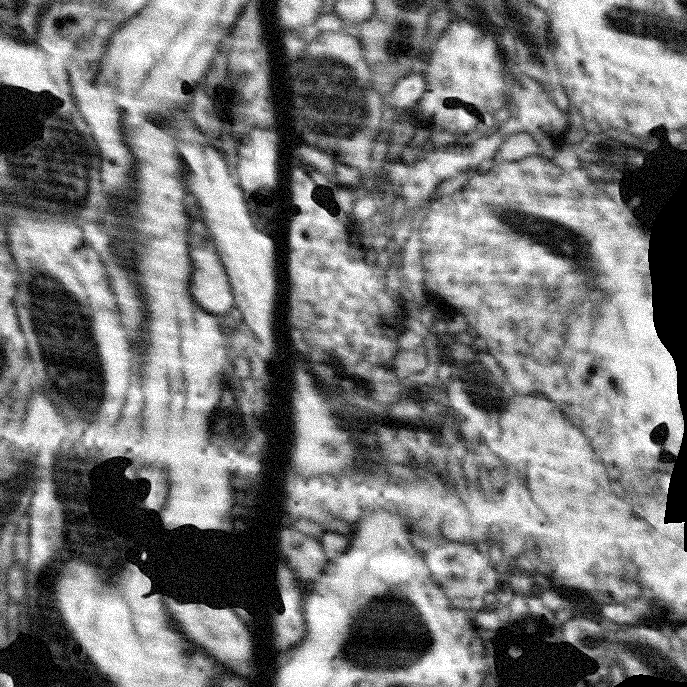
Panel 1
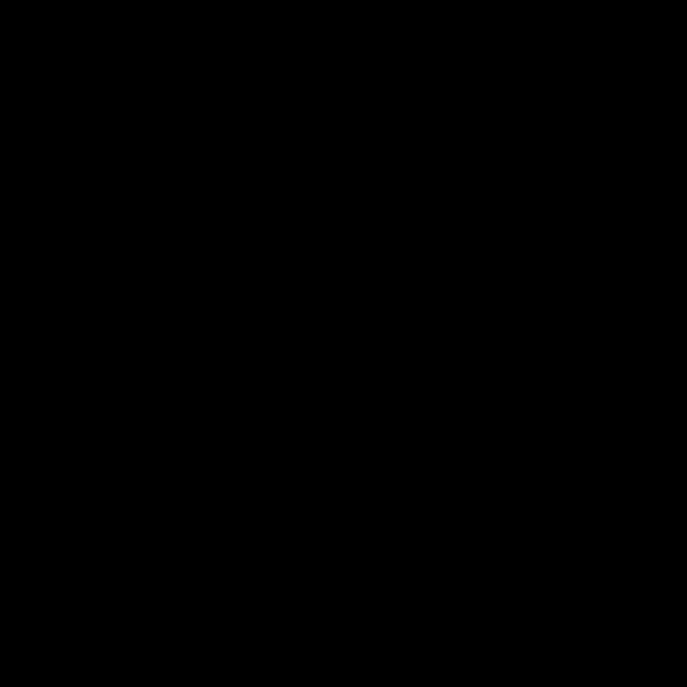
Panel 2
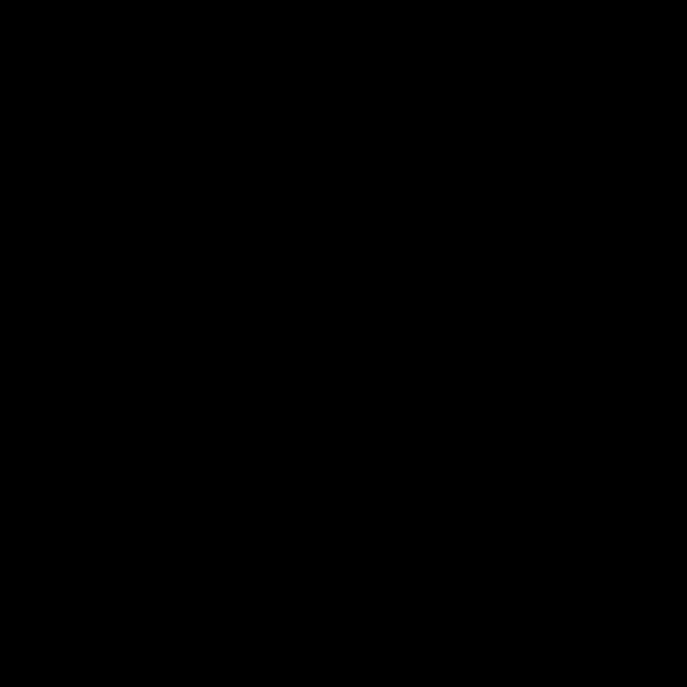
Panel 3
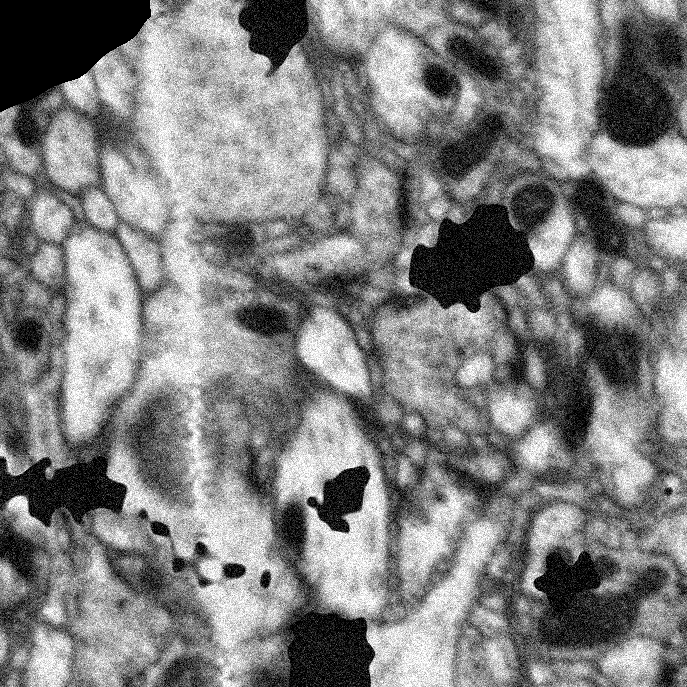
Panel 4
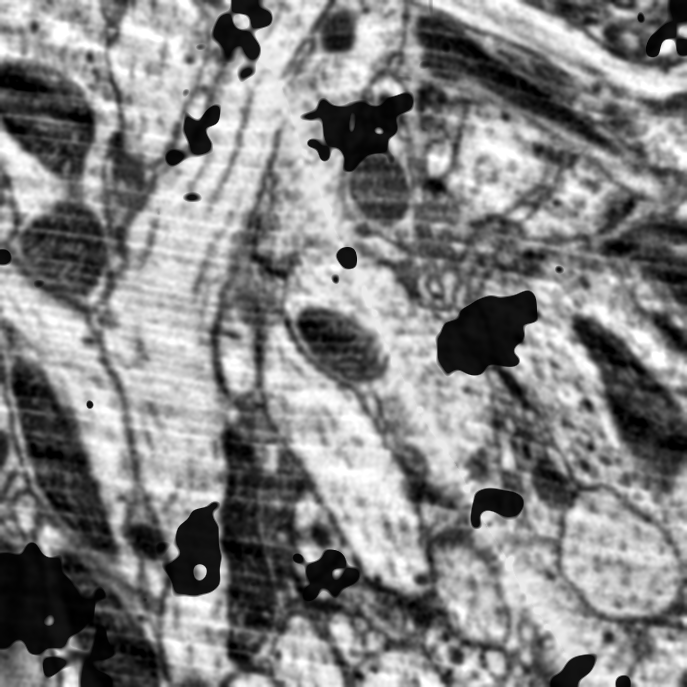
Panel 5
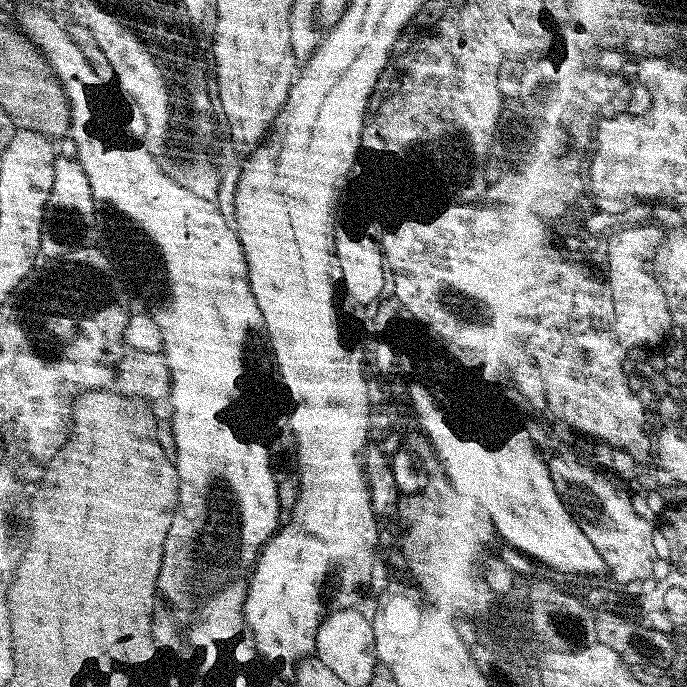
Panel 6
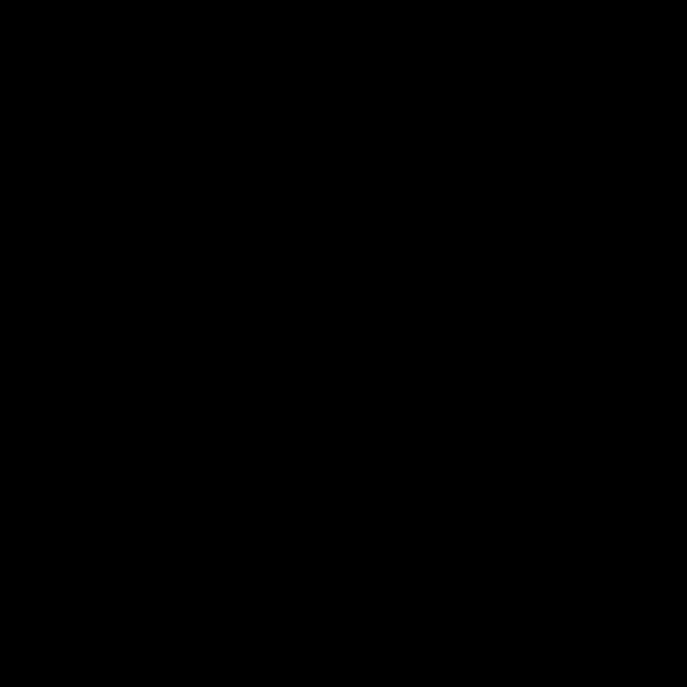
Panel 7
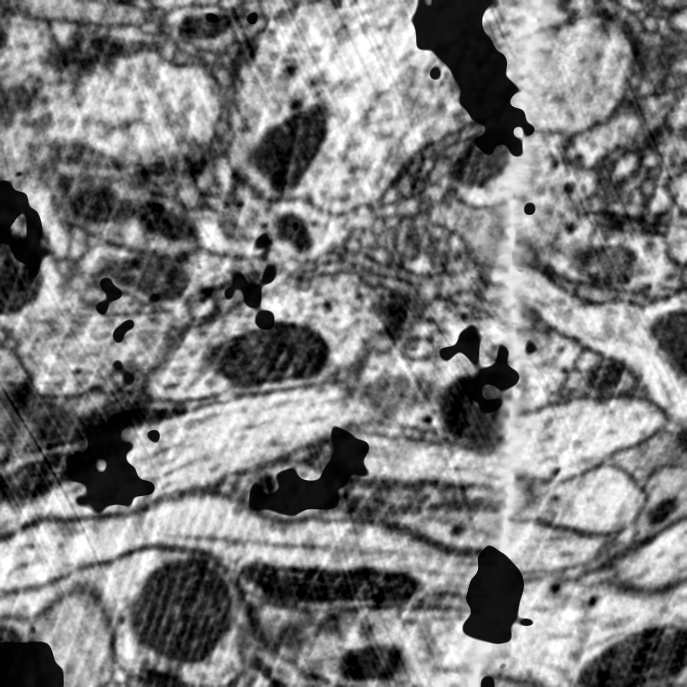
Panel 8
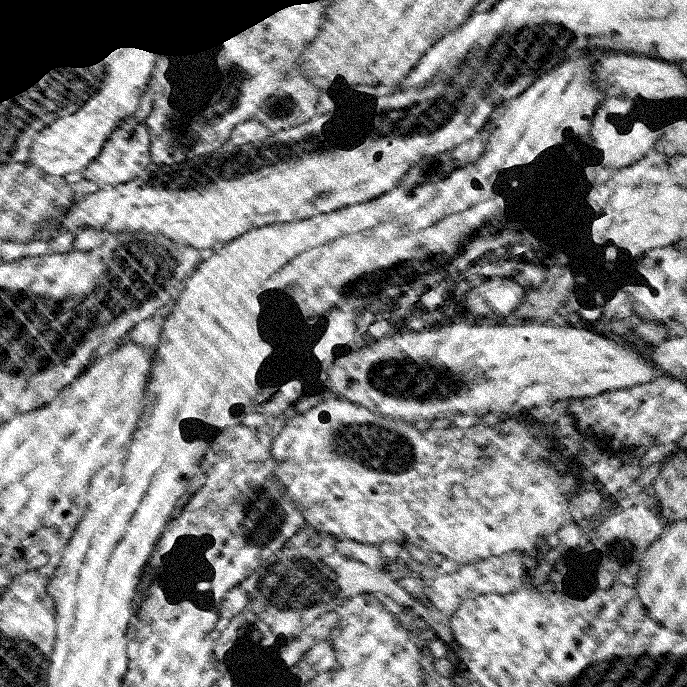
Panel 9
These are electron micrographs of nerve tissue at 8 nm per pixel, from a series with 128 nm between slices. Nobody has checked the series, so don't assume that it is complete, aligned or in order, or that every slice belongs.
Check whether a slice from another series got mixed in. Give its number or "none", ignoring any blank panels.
4

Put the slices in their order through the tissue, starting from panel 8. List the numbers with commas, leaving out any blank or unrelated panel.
8, 1, 5, 9, 6

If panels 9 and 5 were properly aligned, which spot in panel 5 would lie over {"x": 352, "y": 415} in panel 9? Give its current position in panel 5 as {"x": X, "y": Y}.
{"x": 315, "y": 361}

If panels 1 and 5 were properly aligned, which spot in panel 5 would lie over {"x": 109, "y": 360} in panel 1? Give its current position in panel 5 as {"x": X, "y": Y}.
{"x": 105, "y": 452}

